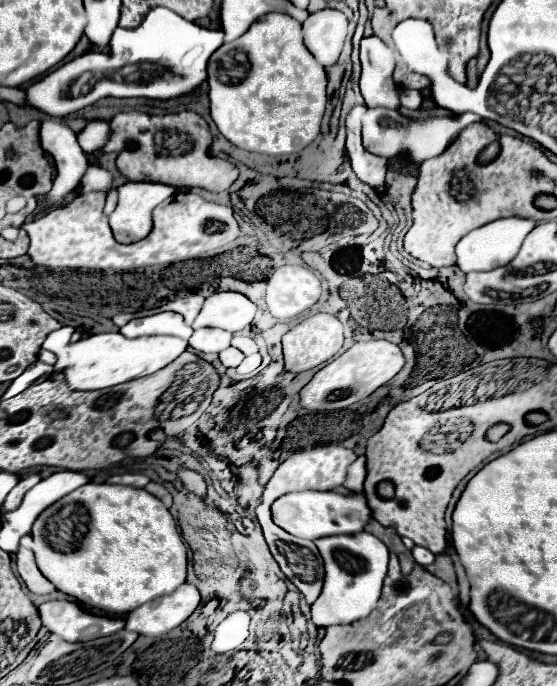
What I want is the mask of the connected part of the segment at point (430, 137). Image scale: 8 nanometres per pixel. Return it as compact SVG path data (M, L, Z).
M368 108L364 120L362 120L362 140L364 148L376 156L382 158L396 158L404 156L408 162L420 166L426 160L438 156L450 142L458 136L458 132L474 122L483 122L484 119L477 114L466 112L456 116L428 116L424 120L412 120L400 114L400 110L390 108Z

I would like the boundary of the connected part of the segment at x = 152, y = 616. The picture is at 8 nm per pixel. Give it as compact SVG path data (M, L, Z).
M182 584L176 592L156 598L136 608L126 618L123 630L134 630L142 636L162 636L180 626L198 608L200 592L192 584Z

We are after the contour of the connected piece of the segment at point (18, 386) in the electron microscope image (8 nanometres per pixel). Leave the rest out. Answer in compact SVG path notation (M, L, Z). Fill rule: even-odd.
M36 360L36 362L30 364L30 366L28 366L16 380L12 380L12 384L8 386L8 390L4 392L2 398L12 398L12 396L24 392L32 382L36 382L36 380L42 378L44 374L50 376L50 374L52 374L52 366L48 366L48 364L40 362L40 360Z

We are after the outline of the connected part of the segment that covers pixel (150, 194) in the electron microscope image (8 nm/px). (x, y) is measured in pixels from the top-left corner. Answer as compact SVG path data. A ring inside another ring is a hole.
M126 182L118 188L118 206L110 216L114 238L122 244L138 242L152 230L152 210L176 190L160 182Z

